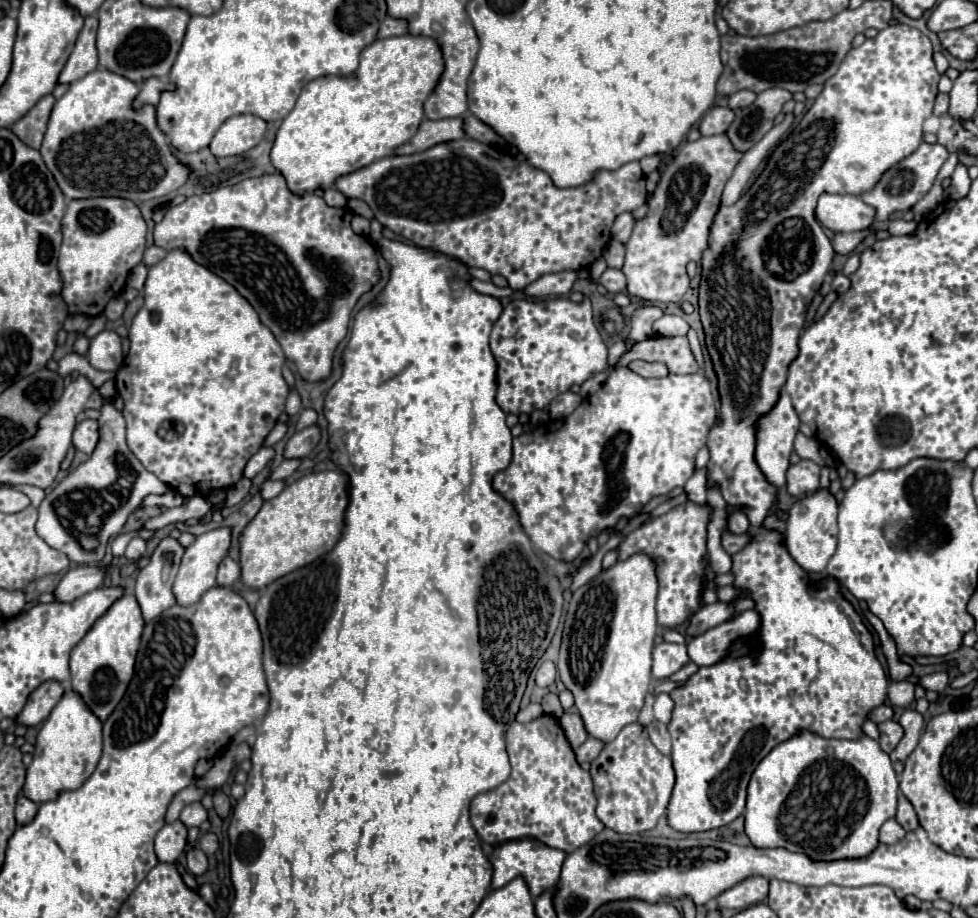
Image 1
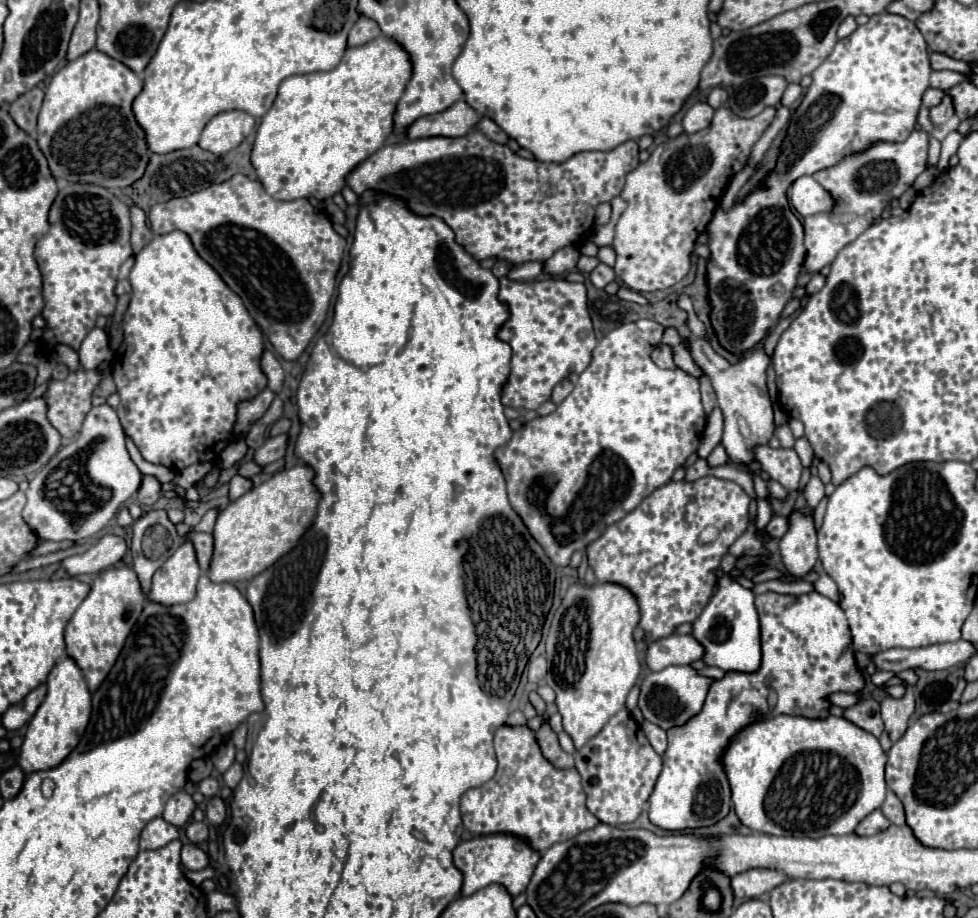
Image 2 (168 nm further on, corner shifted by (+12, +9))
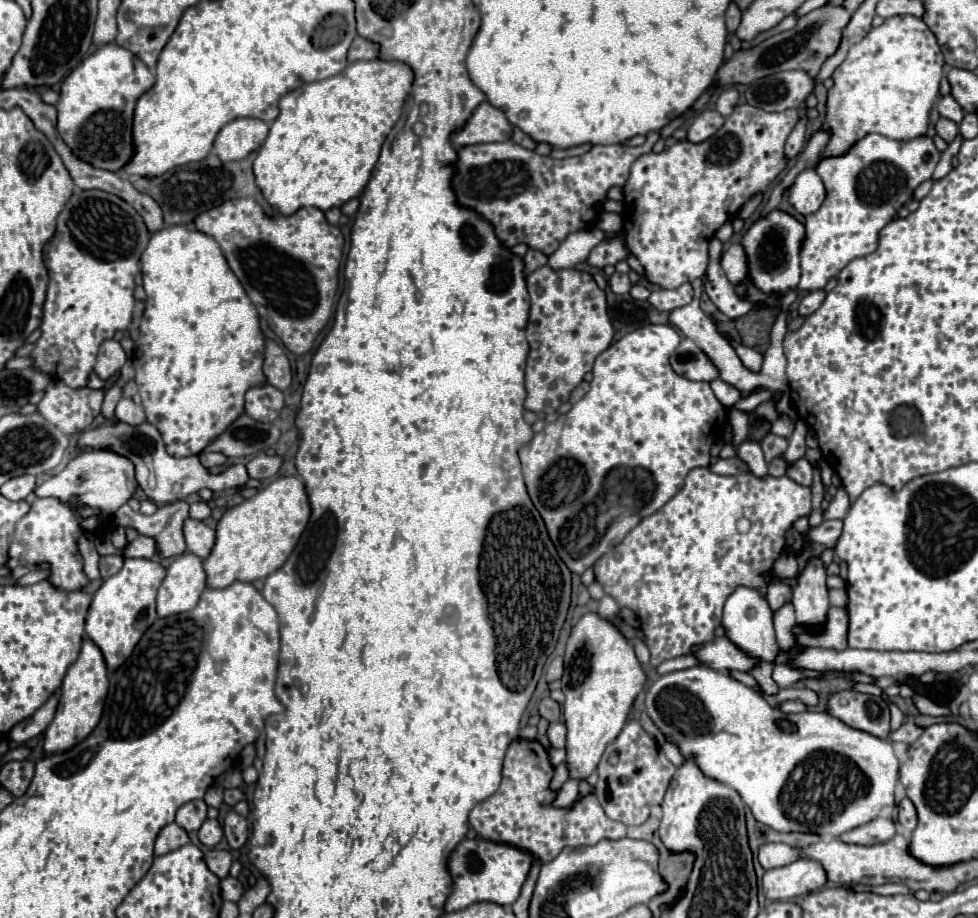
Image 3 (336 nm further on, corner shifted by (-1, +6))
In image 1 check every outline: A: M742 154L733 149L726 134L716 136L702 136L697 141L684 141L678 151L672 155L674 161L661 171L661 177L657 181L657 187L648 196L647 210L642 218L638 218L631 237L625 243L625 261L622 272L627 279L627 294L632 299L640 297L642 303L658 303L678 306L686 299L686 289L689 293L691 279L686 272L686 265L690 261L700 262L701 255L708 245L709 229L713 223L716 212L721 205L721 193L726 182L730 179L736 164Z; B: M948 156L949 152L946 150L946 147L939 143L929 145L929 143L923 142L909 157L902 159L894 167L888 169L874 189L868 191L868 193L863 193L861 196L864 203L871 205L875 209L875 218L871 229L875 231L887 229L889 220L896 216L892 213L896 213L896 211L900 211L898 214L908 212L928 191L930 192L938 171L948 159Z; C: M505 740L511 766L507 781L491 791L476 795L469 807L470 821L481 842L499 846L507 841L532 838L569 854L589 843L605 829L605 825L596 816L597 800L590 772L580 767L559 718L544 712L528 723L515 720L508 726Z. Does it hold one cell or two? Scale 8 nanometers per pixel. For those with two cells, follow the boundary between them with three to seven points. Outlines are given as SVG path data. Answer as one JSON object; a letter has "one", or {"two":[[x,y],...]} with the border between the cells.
{"A":"one","B":"one","C":"one"}

